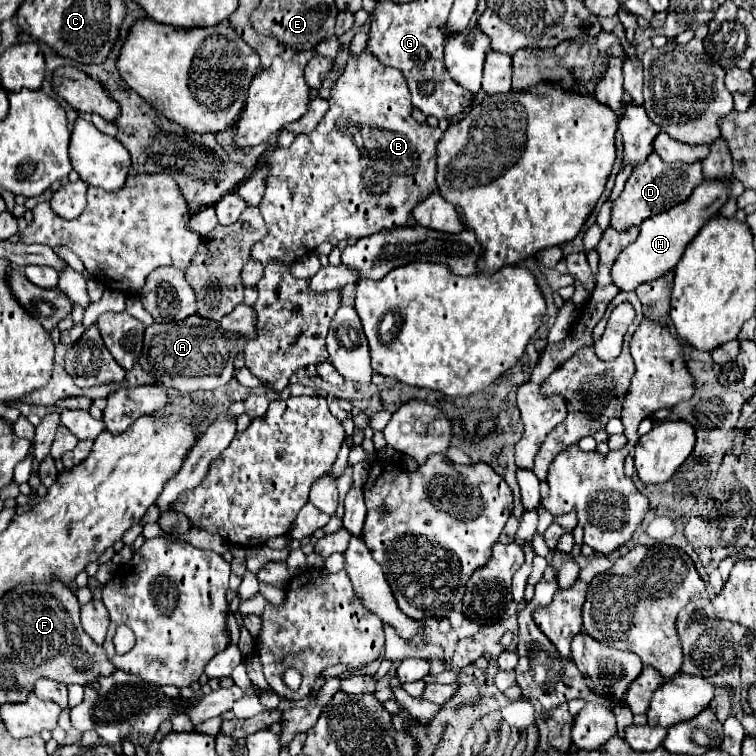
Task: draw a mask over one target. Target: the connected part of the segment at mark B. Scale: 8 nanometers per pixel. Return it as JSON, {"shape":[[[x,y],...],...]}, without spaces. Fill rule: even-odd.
{"shape":[[[369,52],[357,60],[349,58],[345,72],[331,90],[329,110],[317,128],[309,134],[299,134],[287,150],[277,148],[265,158],[269,174],[259,212],[267,222],[269,236],[253,244],[251,258],[265,266],[269,262],[291,266],[297,258],[313,252],[323,242],[337,246],[341,240],[359,240],[387,228],[415,226],[411,210],[435,190],[435,146],[443,132],[413,120],[411,110],[411,96],[399,70],[379,64]]]}

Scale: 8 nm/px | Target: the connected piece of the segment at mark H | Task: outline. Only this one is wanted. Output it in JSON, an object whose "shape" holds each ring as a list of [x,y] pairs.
{"shape":[[[703,180],[695,192],[691,194],[689,200],[683,204],[677,204],[675,208],[651,216],[641,222],[639,226],[639,236],[617,256],[613,268],[611,268],[611,280],[621,292],[633,292],[639,284],[657,280],[671,272],[677,262],[683,256],[685,246],[697,236],[697,232],[713,218],[719,214],[721,206],[727,202],[731,192],[731,186],[719,182],[719,180]]]}

